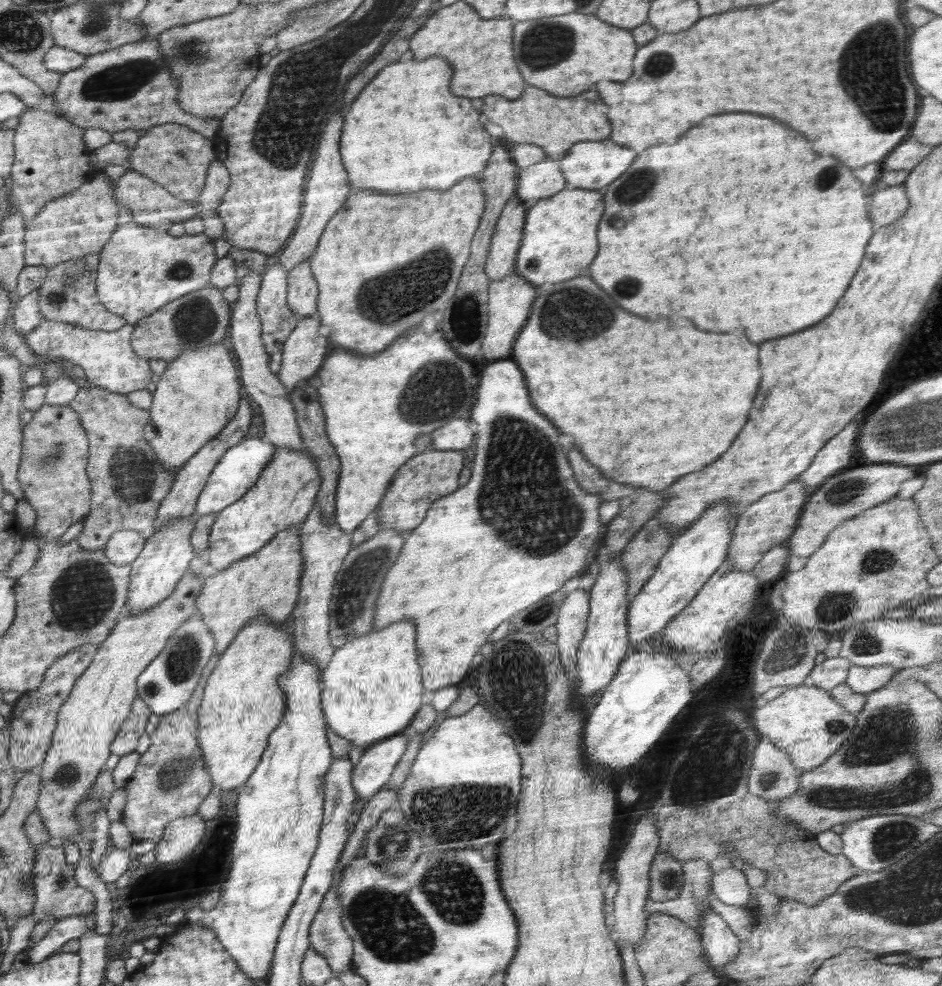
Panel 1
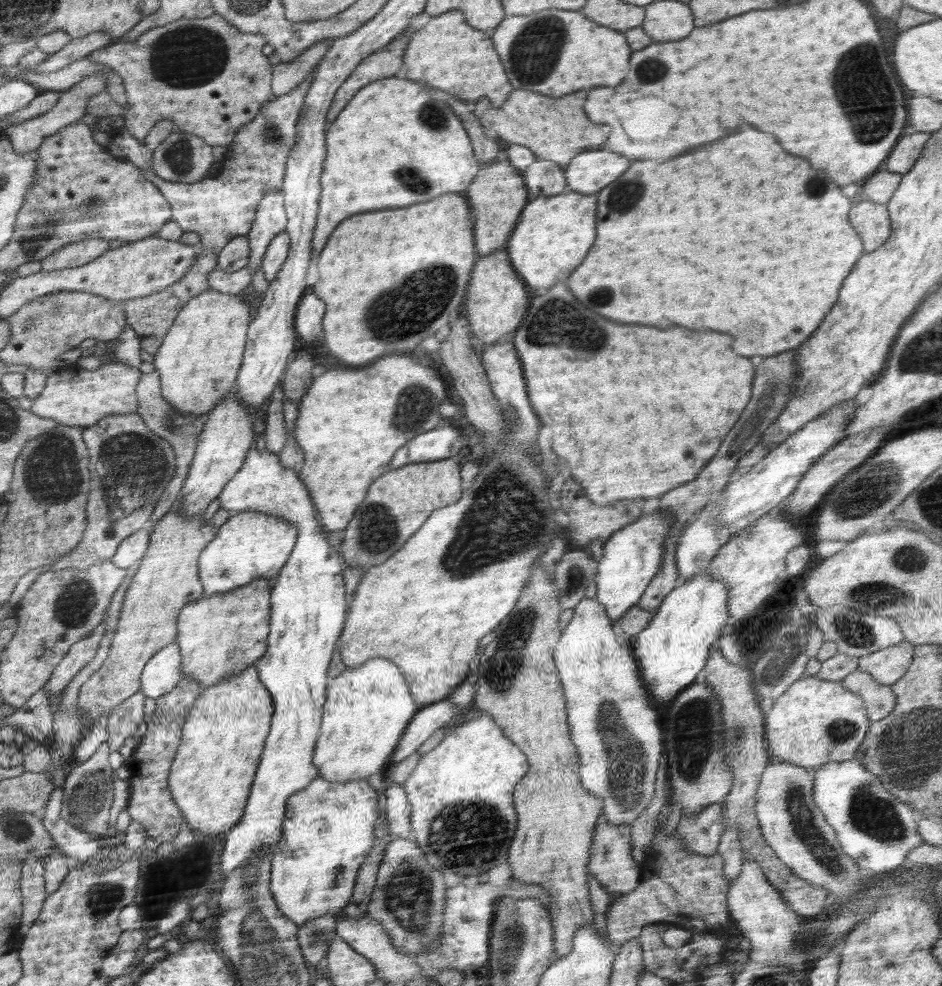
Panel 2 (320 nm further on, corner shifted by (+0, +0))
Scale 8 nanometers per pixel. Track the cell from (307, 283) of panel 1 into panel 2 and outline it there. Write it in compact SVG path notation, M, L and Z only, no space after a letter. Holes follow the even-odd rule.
M384 78L364 86L325 131L327 155L320 177L319 209L312 241L313 256L326 246L328 236L348 216L382 208L428 202L443 194L464 192L482 165L477 161L466 129L446 101L432 98L423 81Z

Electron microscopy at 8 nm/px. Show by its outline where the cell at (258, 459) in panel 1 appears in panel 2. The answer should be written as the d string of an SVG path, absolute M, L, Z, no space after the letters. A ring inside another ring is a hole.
M254 447L243 468L224 486L218 498L220 507L233 514L263 512L287 519L299 529L290 560L274 579L268 650L254 664L263 685L268 686L267 689L272 690L271 697L276 698L276 722L271 722L272 734L268 733L243 818L227 834L219 869L221 873L244 870L243 879L248 887L259 882L256 860L270 861L276 853L273 848L283 842L282 826L288 799L319 776L312 764L313 752L320 734L323 706L327 702L331 658L346 626L348 604L339 550L324 536L324 527L319 525L309 494L296 468L282 467L274 451Z

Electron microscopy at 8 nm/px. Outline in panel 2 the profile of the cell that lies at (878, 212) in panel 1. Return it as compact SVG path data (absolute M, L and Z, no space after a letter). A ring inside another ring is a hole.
M871 200L859 201L858 205L850 210L849 223L864 242L863 254L872 253L873 250L880 248L891 235L891 222L886 204L875 204Z

